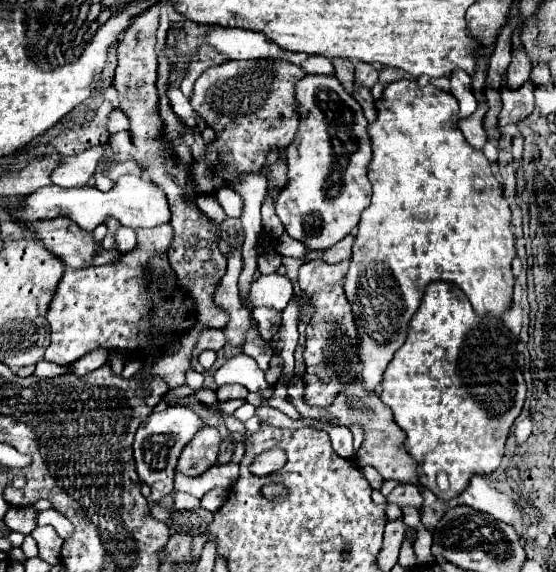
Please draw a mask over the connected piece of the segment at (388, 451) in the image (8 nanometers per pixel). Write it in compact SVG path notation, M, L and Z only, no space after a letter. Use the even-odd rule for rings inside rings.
M296 375L290 385L288 385L288 397L292 401L292 405L296 407L296 411L304 417L310 419L324 419L324 417L334 417L338 419L340 425L348 427L350 423L362 423L364 425L364 443L358 451L358 465L366 467L372 465L384 479L396 479L400 483L412 483L412 485L420 485L418 481L418 471L416 471L416 461L408 455L408 451L404 449L404 439L406 433L394 423L392 419L392 411L380 401L380 397L376 397L374 393L368 393L364 389L364 383L358 379L356 383L350 383L340 395L336 395L334 403L330 407L310 407L302 401L302 393L304 393L304 381Z

